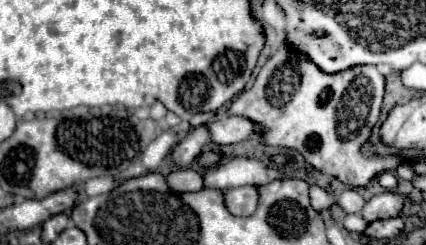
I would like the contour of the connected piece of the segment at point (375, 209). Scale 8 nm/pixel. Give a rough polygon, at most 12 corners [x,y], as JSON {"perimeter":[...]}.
{"perimeter":[[384,191],[366,201],[366,223],[398,217],[404,197]]}

